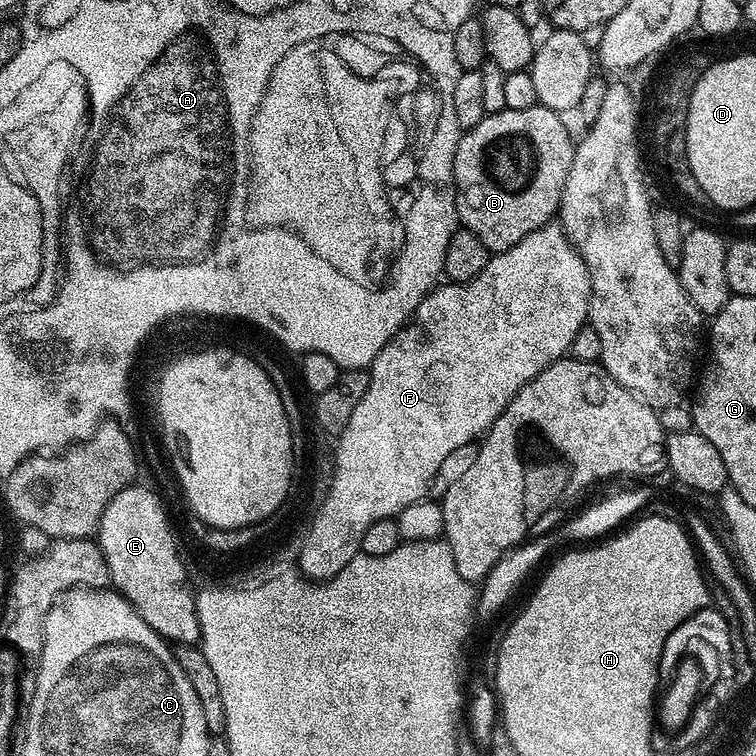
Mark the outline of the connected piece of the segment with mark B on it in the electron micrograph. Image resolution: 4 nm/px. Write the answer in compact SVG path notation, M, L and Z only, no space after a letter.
M537 106L530 110L504 108L501 112L484 115L478 126L461 135L454 154L456 213L460 215L460 224L478 234L489 253L495 254L522 242L526 234L538 230L543 224L553 223L560 210L573 151L574 137L568 133L568 124L559 112Z

